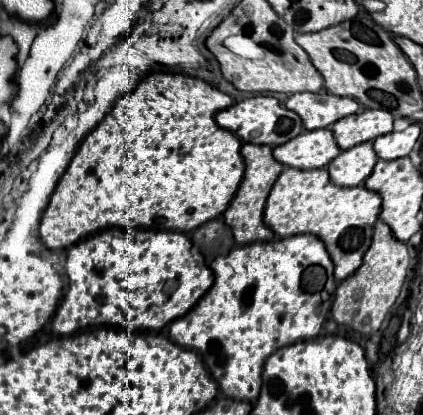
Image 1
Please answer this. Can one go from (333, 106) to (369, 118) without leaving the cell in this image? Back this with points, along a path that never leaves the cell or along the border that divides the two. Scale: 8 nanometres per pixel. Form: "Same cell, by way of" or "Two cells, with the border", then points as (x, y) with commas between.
Two cells, with the border (331, 128), (331, 126), (334, 126), (336, 124), (336, 121), (343, 120), (344, 117), (355, 115), (356, 113), (359, 113), (362, 109)

